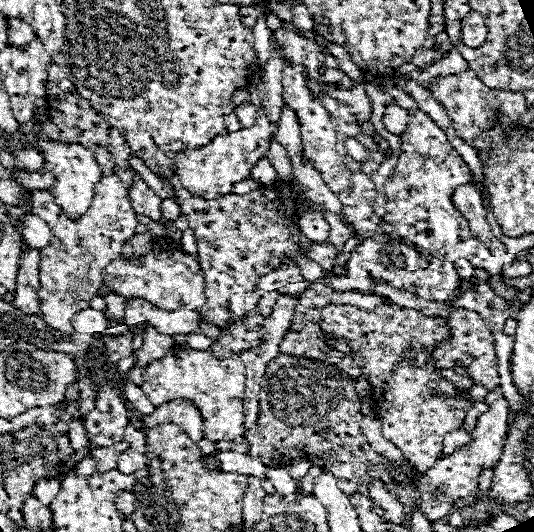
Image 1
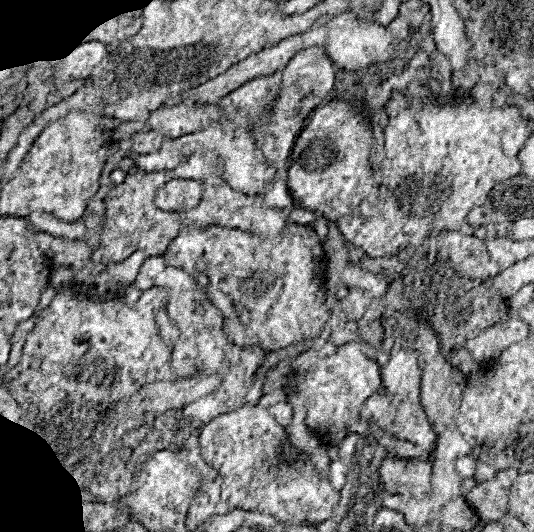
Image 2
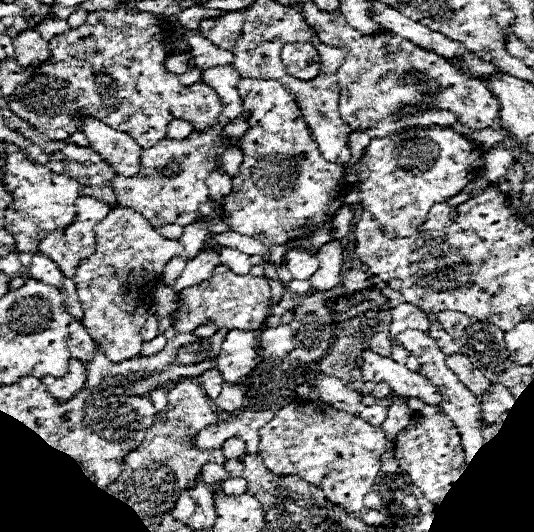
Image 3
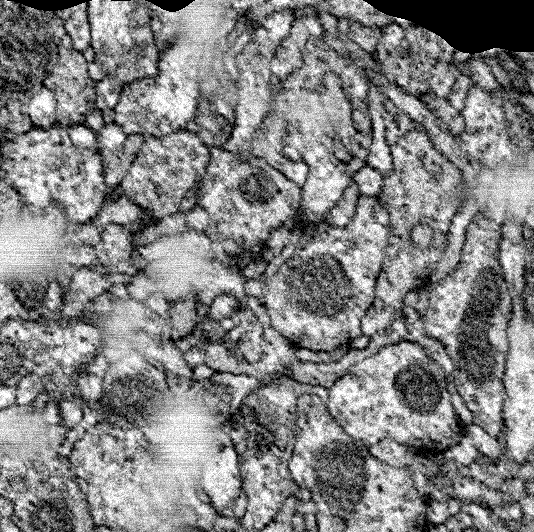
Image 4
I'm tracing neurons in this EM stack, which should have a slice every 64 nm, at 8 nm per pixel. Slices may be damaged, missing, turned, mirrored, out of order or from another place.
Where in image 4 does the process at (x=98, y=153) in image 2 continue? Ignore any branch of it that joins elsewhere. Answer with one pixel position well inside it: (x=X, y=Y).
(x=485, y=138)

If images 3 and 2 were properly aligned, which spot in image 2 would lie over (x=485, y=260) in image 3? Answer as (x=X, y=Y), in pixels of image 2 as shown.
(x=446, y=151)

